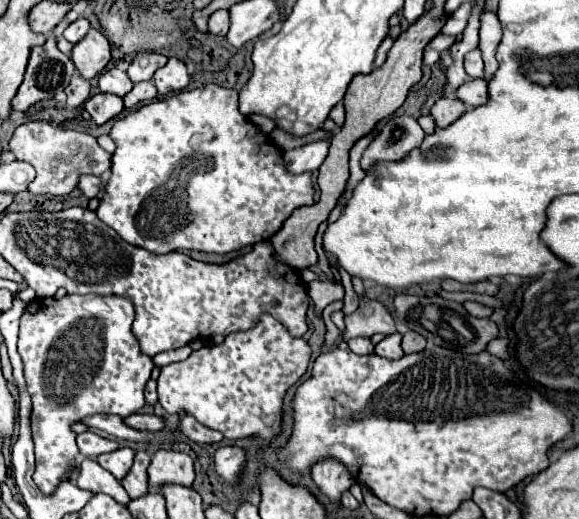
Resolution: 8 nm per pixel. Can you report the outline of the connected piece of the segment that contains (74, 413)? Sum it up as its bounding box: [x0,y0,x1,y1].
[19,294,153,494]

